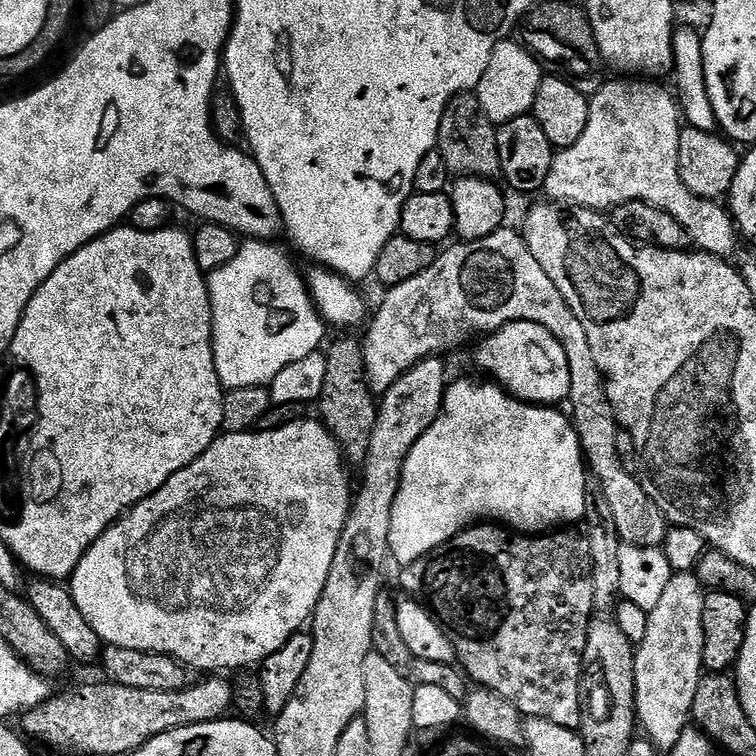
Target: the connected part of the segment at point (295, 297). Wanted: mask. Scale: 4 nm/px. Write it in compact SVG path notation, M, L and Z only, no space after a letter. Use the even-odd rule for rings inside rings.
M245 239L230 263L207 273L208 297L212 303L214 362L225 389L271 385L273 378L286 370L290 362L306 358L306 354L317 351L325 343L326 325L308 293L305 277L290 261L276 260L276 246L272 242Z

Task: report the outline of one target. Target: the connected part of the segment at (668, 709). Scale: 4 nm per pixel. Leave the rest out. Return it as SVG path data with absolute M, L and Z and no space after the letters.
M678 572L670 578L662 598L648 614L646 638L635 649L636 718L643 735L661 753L671 753L673 746L690 726L694 694L698 694L704 672L704 598L706 589L695 574Z

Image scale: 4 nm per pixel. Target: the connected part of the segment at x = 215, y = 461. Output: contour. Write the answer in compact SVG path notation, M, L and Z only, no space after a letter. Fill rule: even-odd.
M319 419L292 420L281 428L272 428L269 432L253 430L251 432L224 432L190 466L178 470L150 498L138 502L130 512L124 513L115 524L111 524L86 550L82 562L72 572L70 591L78 610L86 622L94 628L100 640L114 648L142 650L172 656L188 665L189 669L201 668L204 674L220 674L223 668L248 670L264 663L274 650L282 650L295 632L301 631L311 621L326 578L330 578L330 566L334 562L334 550L338 550L340 535L352 508L354 484L348 481L349 469L344 454Z

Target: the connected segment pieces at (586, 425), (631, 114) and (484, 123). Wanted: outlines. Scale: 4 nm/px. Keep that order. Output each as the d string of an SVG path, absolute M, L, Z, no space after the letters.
M505 226L487 238L456 242L453 248L447 248L437 255L429 268L418 274L418 278L410 278L410 282L402 282L398 286L388 288L384 301L371 313L370 323L367 325L368 333L362 336L362 343L366 378L372 395L377 398L383 396L384 392L390 390L390 386L394 386L394 382L398 382L398 378L402 378L402 374L406 374L406 370L410 370L418 361L443 357L443 352L452 352L455 348L462 347L467 340L475 341L481 334L496 332L510 322L534 322L550 330L550 334L560 340L562 350L566 350L566 358L572 371L572 389L568 400L570 405L572 404L570 419L580 439L580 450L591 475L597 476L602 482L602 490L606 490L606 499L610 501L614 526L621 541L646 548L663 545L664 536L670 527L668 521L665 520L662 510L658 510L658 506L646 494L639 479L633 473L627 472L618 459L618 425L614 406L610 406L604 379L598 370L598 362L594 362L586 330L582 322L578 322L574 310L570 310L566 298L562 298L558 286L550 282L550 274L546 274L546 270L538 266L534 254L530 254L523 235L517 229L515 232L511 226Z
M616 78L620 80L609 79L597 90L590 100L590 122L586 122L586 131L582 134L582 138L578 138L578 142L574 142L574 146L569 148L561 148L553 155L552 165L550 166L550 178L546 178L542 189L543 195L552 202L567 202L569 205L578 208L594 208L597 210L611 210L617 208L620 204L625 204L631 200L641 200L647 204L658 206L662 210L666 210L666 214L670 214L674 218L678 218L678 222L682 222L682 230L686 230L686 234L690 234L693 245L699 251L709 252L711 256L719 256L721 258L731 257L731 252L736 248L736 240L738 241L738 229L725 205L715 200L703 200L700 196L695 196L690 190L686 190L686 186L680 177L680 167L678 166L678 142L680 141L680 130L682 127L682 113L678 107L678 101L671 91L668 92L664 88L659 88L659 83L649 82L644 78Z
M461 94L448 103L442 114L436 148L442 154L442 158L446 158L446 166L453 177L500 176L496 129L497 125L491 124L486 118L476 95Z

